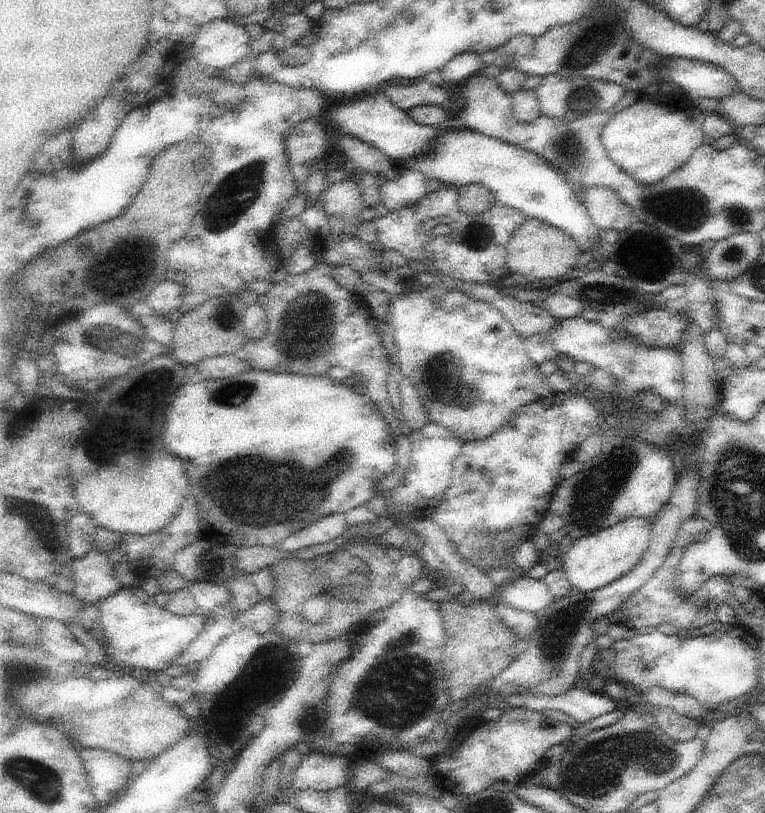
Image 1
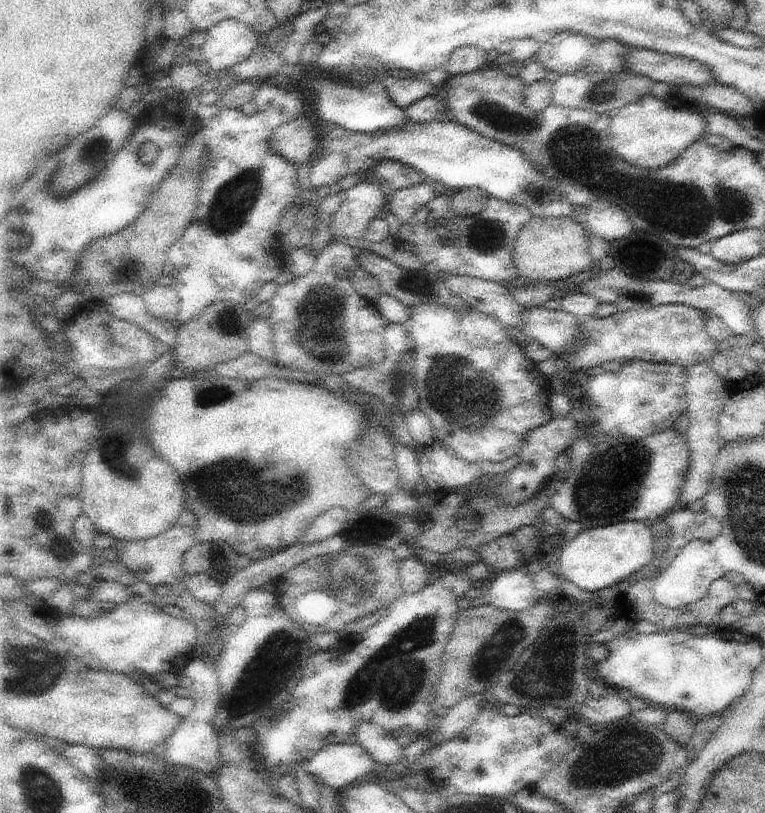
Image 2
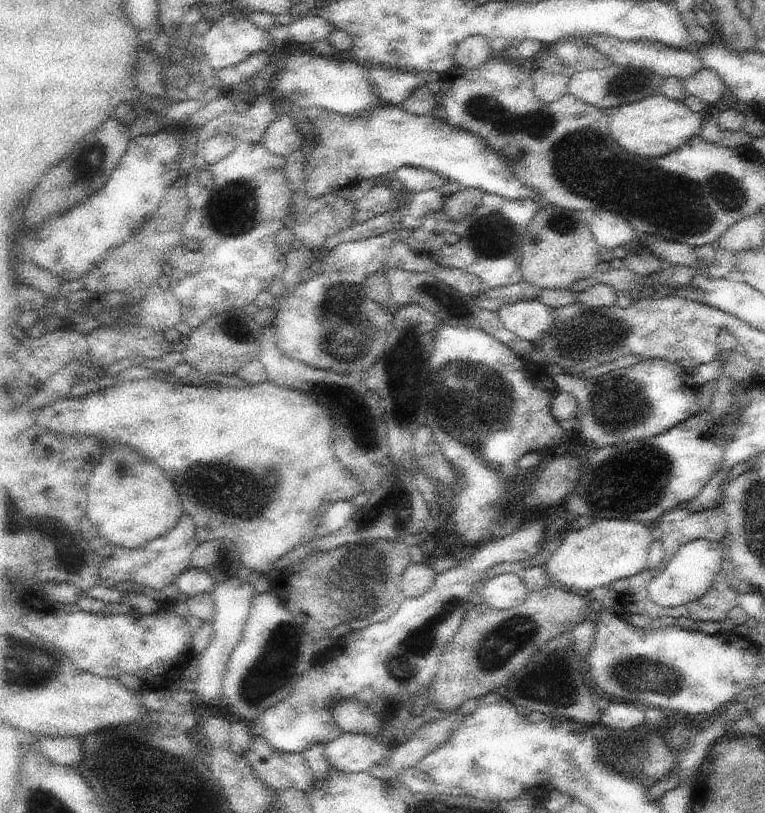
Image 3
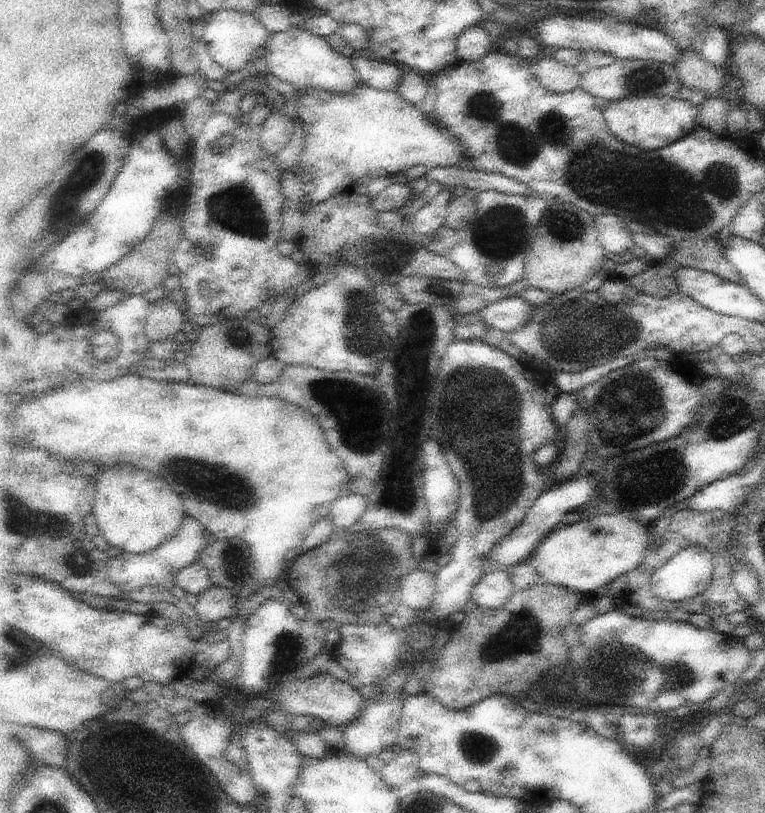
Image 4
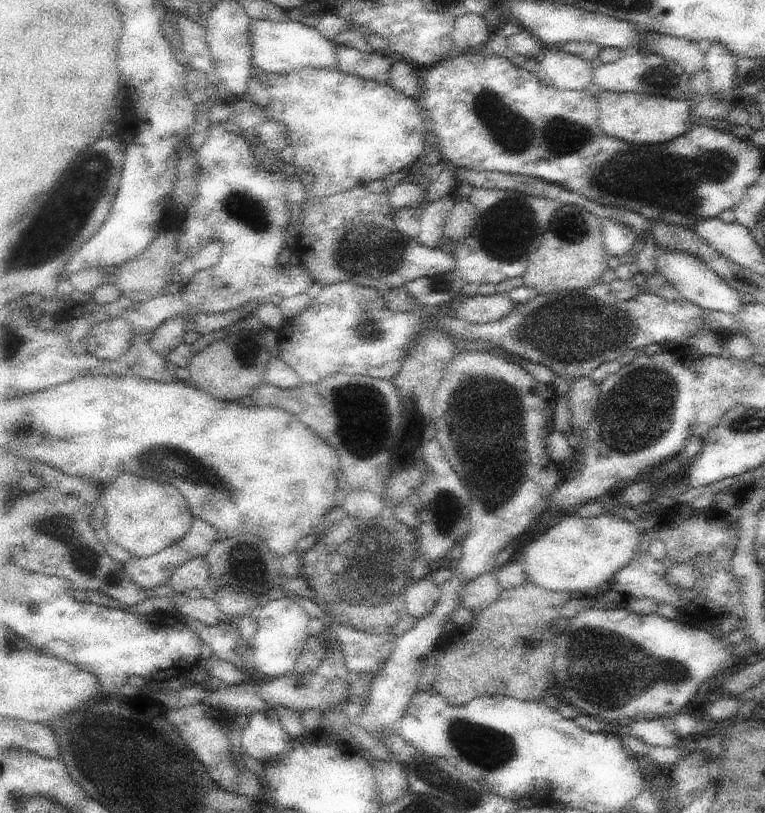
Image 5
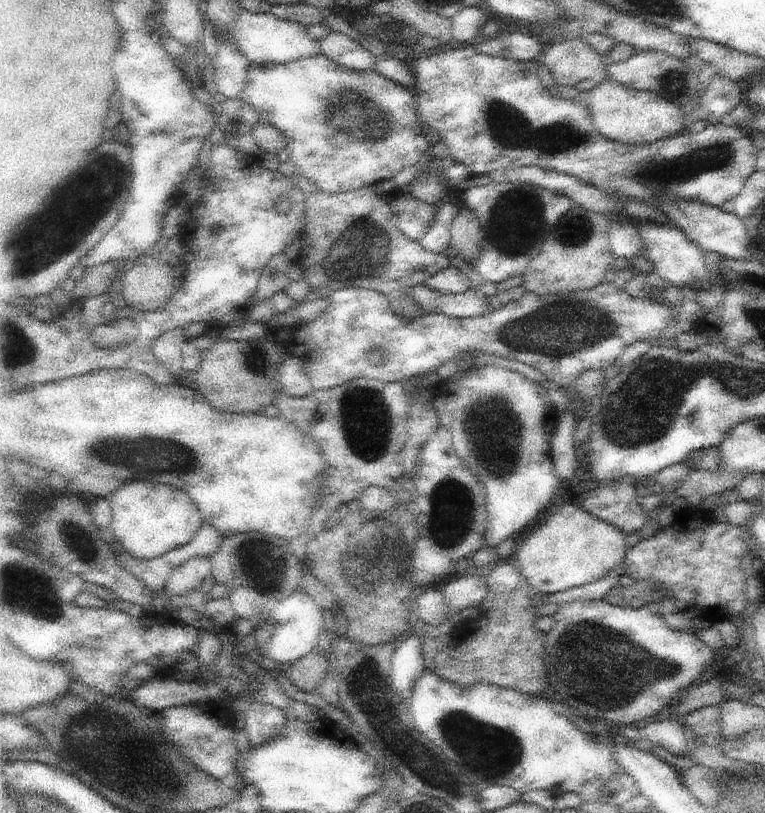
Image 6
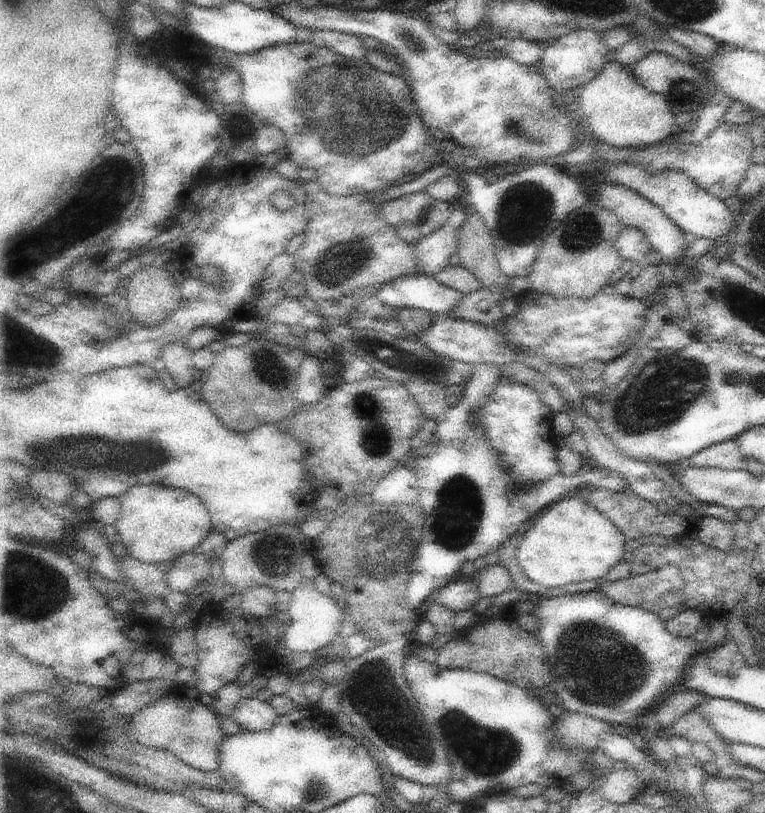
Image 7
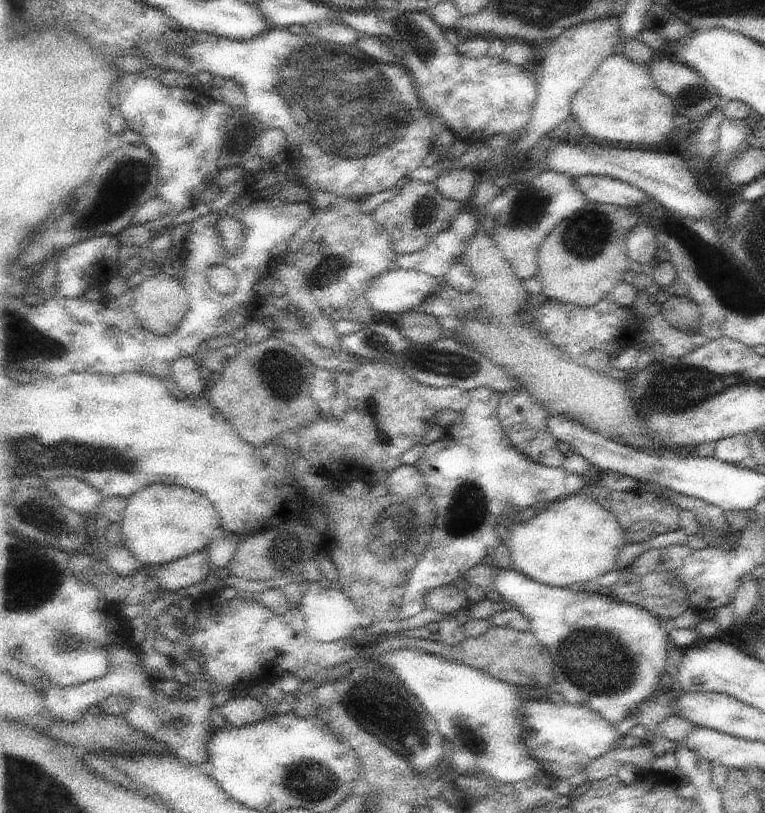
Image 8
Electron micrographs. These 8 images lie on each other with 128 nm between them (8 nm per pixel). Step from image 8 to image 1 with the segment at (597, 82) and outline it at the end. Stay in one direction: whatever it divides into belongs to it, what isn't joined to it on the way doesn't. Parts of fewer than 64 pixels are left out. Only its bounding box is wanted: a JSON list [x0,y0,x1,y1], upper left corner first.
[601,94,708,184]

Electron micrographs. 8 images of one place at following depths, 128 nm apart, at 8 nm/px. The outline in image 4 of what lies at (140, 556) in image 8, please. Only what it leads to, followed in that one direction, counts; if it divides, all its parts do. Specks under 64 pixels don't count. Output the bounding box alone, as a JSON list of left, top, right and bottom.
[93,464,185,553]

